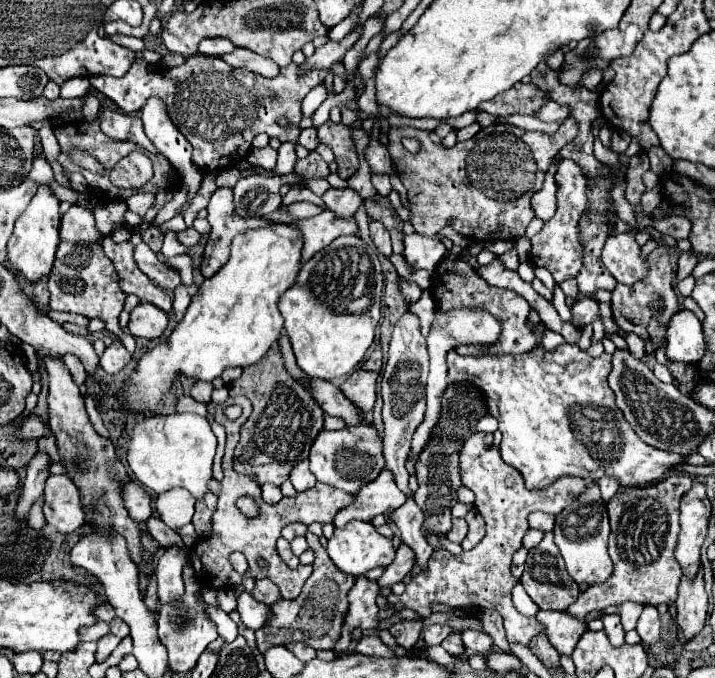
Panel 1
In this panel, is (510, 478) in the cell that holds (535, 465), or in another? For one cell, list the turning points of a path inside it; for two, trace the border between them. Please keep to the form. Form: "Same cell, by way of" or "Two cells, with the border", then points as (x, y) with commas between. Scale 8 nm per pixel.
Two cells, with the border (499, 447), (503, 461), (521, 472), (526, 488), (532, 490), (548, 488), (558, 478), (564, 476), (581, 477), (581, 479), (586, 479), (589, 483)

